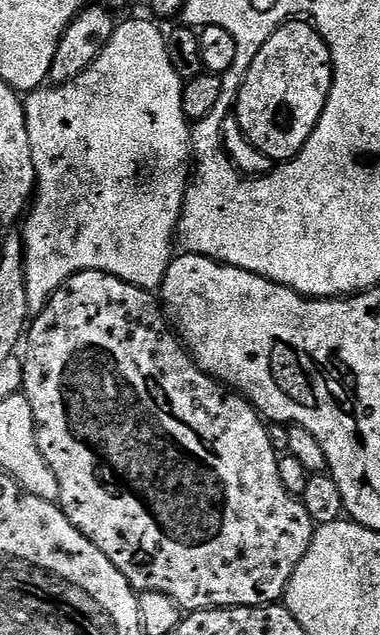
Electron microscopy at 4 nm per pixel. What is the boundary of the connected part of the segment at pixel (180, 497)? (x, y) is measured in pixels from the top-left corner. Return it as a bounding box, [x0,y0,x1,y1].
[21,271,316,613]

